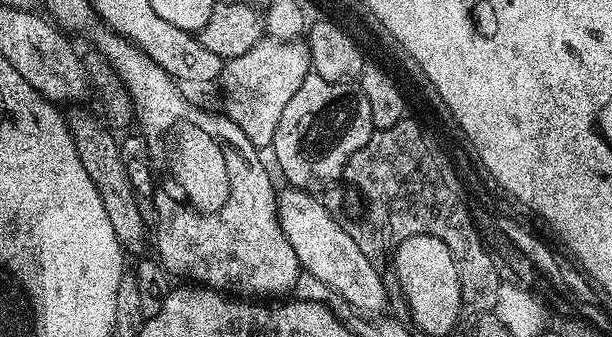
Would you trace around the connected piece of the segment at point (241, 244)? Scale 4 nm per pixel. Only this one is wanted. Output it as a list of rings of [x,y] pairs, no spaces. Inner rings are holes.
[[[97,24],[94,25],[95,28],[93,30],[93,42],[95,45],[96,53],[102,54],[104,58],[109,61],[111,64],[111,68],[115,68],[115,72],[121,79],[123,80],[123,84],[127,88],[127,92],[131,96],[133,100],[133,112],[135,115],[135,122],[136,125],[139,127],[141,125],[141,129],[139,129],[139,134],[142,139],[147,143],[148,149],[151,151],[152,157],[155,159],[157,157],[157,162],[155,160],[155,170],[156,173],[159,175],[159,177],[156,179],[155,185],[153,187],[153,200],[154,200],[154,208],[156,210],[156,221],[155,221],[155,228],[157,228],[157,254],[156,257],[159,259],[162,266],[165,267],[166,270],[169,271],[170,275],[176,276],[177,274],[179,277],[181,277],[181,280],[188,280],[190,283],[199,285],[199,286],[208,286],[211,290],[218,290],[220,294],[224,294],[226,296],[232,296],[238,300],[281,300],[284,299],[286,296],[293,294],[293,289],[295,288],[295,284],[299,280],[299,276],[303,273],[301,265],[299,264],[299,260],[295,256],[295,250],[291,248],[291,244],[287,244],[287,236],[283,236],[283,228],[281,227],[281,224],[279,220],[277,219],[277,195],[278,191],[276,189],[273,190],[273,182],[271,179],[269,179],[269,170],[267,167],[264,166],[263,163],[261,163],[261,158],[259,155],[257,155],[257,150],[255,147],[254,139],[248,138],[247,136],[243,136],[243,132],[238,128],[237,125],[232,122],[229,118],[225,117],[224,113],[217,112],[217,114],[208,114],[205,110],[200,110],[197,106],[192,106],[191,103],[188,102],[187,99],[185,99],[185,94],[180,85],[168,74],[167,72],[163,72],[163,68],[159,68],[159,64],[155,64],[155,60],[151,60],[149,56],[144,54],[140,50],[139,47],[136,46],[133,42],[128,42],[127,39],[125,39],[123,36],[119,36],[116,34],[114,30],[106,30],[104,26]]]

